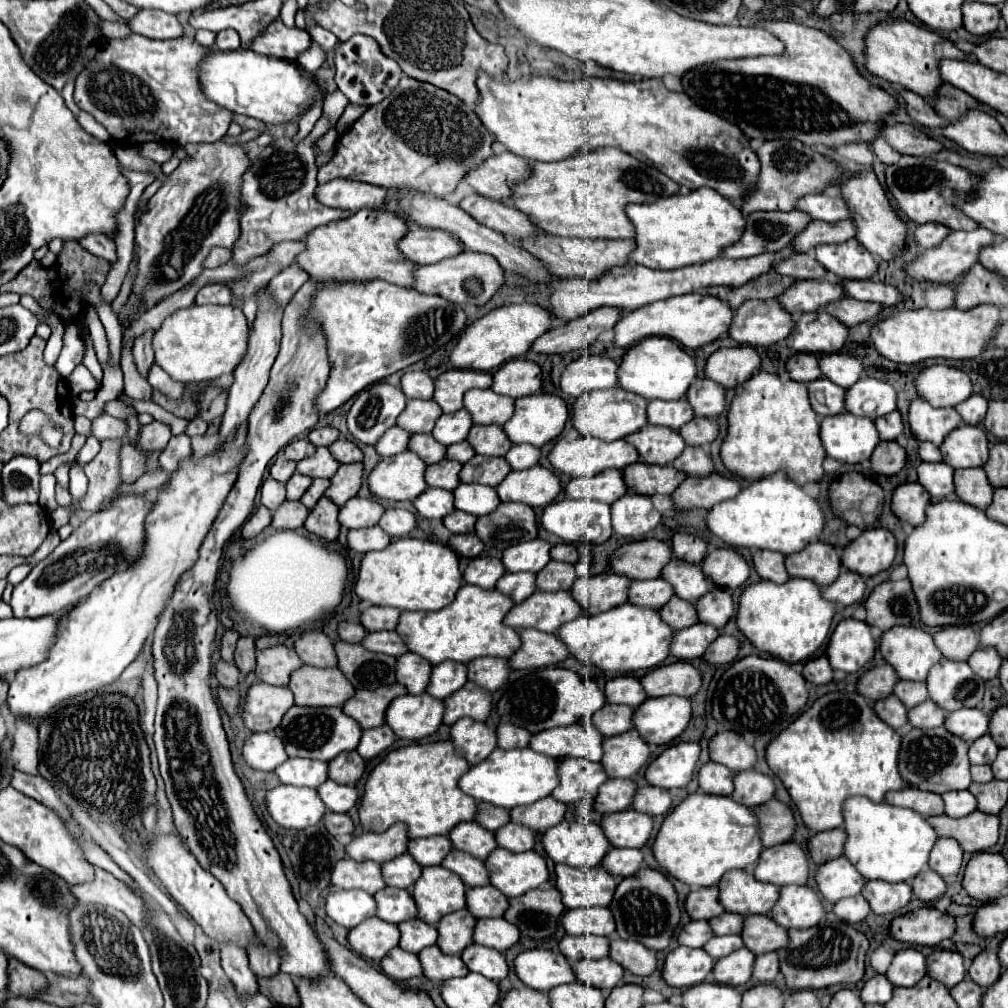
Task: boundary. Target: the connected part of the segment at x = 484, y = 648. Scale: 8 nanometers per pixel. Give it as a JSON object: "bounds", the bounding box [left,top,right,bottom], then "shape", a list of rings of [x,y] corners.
{"bounds":[394,585,520,665],"shape":[[[462,585],[454,603],[440,611],[404,611],[394,631],[402,637],[402,641],[406,641],[408,651],[420,655],[430,665],[438,665],[446,659],[468,663],[484,655],[508,659],[520,647],[520,635],[502,623],[512,605],[510,597],[496,589],[484,591],[476,585]]]}

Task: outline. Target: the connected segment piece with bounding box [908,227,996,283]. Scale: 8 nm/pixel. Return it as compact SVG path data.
M978 227L974 231L952 231L938 247L926 249L920 255L920 259L908 267L908 273L914 279L928 279L928 281L950 283L956 277L960 277L962 273L966 273L966 269L970 269L970 265L976 265L980 249L986 247L986 245L990 245L990 243L994 243L994 239L996 239L996 235L990 233L984 227Z

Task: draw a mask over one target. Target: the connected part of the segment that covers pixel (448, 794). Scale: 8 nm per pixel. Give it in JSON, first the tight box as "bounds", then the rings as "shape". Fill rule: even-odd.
{"bounds":[358,741,476,839],"shape":[[[450,741],[408,745],[386,753],[364,783],[364,793],[358,805],[362,829],[382,833],[394,823],[404,823],[408,825],[408,837],[418,839],[448,835],[454,825],[472,821],[476,803],[466,797],[466,793],[458,791],[458,777],[462,777],[468,767],[470,765],[456,753]]]}

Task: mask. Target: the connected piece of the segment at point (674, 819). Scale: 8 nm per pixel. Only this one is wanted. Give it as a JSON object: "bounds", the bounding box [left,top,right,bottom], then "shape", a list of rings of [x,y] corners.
{"bounds":[652,793,760,887],"shape":[[[690,793],[680,805],[676,805],[666,815],[652,845],[658,865],[690,887],[718,885],[720,877],[730,869],[752,869],[760,851],[760,829],[752,811],[734,803],[730,797],[706,793]]]}

